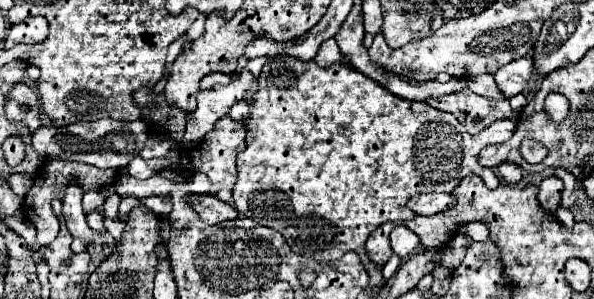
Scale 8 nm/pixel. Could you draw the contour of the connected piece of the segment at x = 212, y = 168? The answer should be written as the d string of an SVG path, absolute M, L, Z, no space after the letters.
M224 116L216 122L216 128L210 130L202 142L198 144L180 144L178 150L182 152L180 154L180 160L178 164L170 166L170 168L164 168L160 174L168 180L176 178L178 174L184 174L184 176L192 176L196 172L202 172L208 176L208 180L212 182L212 188L208 194L218 194L222 188L232 188L234 182L236 182L236 156L238 152L242 152L246 148L244 144L244 138L246 138L246 124L244 122L234 122L232 118Z

